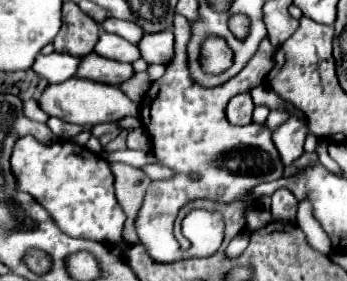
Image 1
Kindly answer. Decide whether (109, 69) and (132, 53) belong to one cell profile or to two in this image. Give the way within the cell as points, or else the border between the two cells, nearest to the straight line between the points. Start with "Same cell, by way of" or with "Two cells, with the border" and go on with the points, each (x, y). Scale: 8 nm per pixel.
Two cells, with the border (94, 51), (99, 56), (104, 56), (105, 58), (110, 58), (111, 60), (132, 63)

